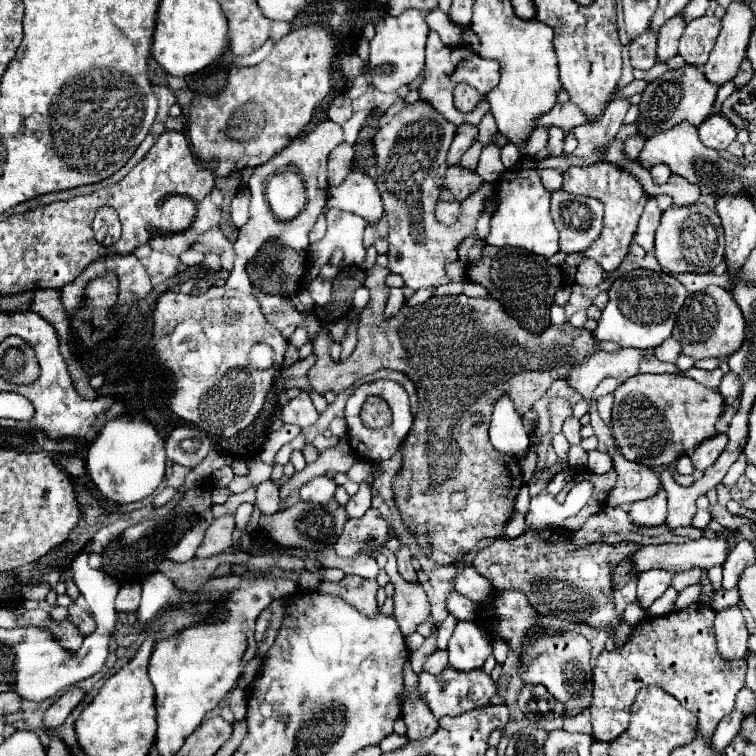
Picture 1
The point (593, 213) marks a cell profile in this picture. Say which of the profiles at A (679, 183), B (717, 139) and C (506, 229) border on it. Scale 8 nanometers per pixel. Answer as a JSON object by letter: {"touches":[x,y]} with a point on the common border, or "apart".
{"A":"apart","B":"apart","C":{"touches":[553,222]}}

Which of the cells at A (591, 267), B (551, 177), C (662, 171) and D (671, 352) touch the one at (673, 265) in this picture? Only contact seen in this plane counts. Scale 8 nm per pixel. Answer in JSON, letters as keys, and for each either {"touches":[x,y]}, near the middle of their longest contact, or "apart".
{"A":"apart","B":"apart","C":"apart","D":"apart"}

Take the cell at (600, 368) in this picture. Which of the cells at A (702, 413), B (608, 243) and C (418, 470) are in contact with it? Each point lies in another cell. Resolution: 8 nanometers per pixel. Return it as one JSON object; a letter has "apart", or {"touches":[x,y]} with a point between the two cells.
{"A":{"touches":[630,376]},"B":"apart","C":{"touches":[580,363]}}

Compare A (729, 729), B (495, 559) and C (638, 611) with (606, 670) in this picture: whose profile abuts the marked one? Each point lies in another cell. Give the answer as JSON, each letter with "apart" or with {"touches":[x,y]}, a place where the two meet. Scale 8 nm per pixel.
{"A":{"touches":[719,722]},"B":{"touches":[627,639]},"C":{"touches":[640,622]}}

